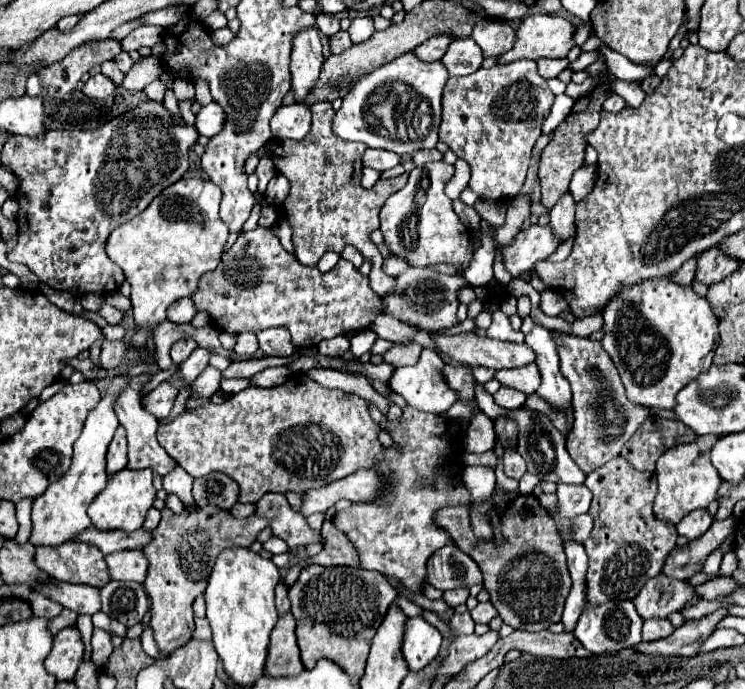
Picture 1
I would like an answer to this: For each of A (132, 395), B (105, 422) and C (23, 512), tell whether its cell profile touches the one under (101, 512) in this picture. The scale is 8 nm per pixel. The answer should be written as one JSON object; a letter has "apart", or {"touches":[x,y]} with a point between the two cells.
{"A":{"touches":[140,468]},"B":{"touches":[92,500]},"C":"apart"}

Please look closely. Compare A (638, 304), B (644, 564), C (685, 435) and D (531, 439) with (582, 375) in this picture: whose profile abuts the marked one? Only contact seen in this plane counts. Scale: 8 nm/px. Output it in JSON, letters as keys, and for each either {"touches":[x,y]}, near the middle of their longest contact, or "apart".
{"A":{"touches":[621,378]},"B":{"touches":[603,464]},"C":{"touches":[636,429]},"D":{"touches":[572,458]}}

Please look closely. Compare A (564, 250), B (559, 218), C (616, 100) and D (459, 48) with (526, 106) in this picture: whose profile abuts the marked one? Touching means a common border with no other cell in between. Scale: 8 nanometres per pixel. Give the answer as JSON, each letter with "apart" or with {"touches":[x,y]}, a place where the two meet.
{"A":"apart","B":"apart","C":"apart","D":{"touches":[467,74]}}

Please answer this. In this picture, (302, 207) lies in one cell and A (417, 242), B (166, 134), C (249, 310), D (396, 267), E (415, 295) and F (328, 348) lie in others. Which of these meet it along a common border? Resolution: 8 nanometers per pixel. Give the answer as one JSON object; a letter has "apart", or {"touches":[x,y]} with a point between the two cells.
{"A":{"touches":[390,196]},"B":"apart","C":{"touches":[302,262]},"D":{"touches":[386,273]},"E":{"touches":[393,290]},"F":"apart"}

